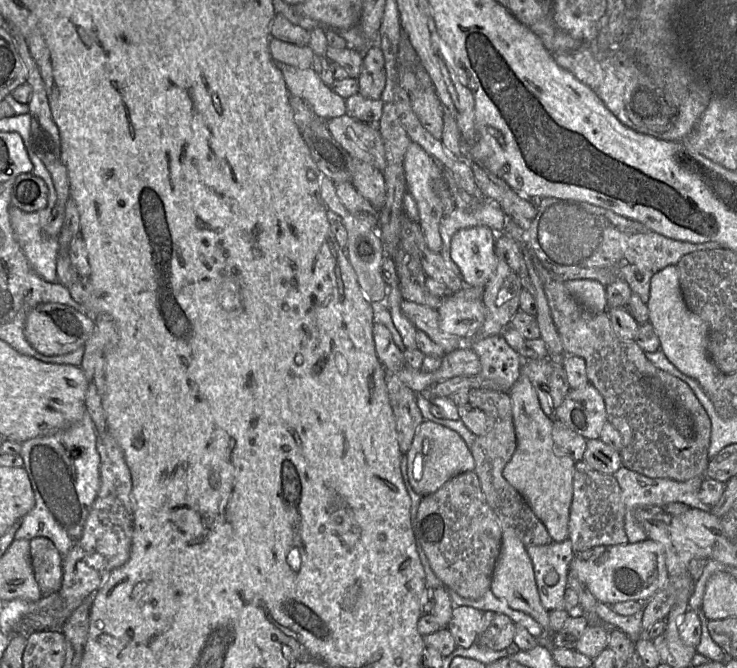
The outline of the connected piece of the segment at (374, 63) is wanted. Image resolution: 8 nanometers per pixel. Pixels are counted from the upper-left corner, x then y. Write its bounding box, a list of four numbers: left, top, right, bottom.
[357,45,386,100]

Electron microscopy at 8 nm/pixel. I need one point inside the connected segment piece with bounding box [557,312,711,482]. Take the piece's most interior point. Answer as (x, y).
(665, 431)

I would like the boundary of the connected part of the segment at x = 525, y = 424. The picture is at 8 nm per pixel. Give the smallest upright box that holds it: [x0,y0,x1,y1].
[503,376,575,542]

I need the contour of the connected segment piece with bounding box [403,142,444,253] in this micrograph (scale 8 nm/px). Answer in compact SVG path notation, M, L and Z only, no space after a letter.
M411 142L404 158L404 172L406 180L406 194L411 196L417 206L418 223L425 237L427 247L436 253L442 249L442 239L439 224L444 216L442 201L435 190L436 181L444 178L441 166L417 143Z

